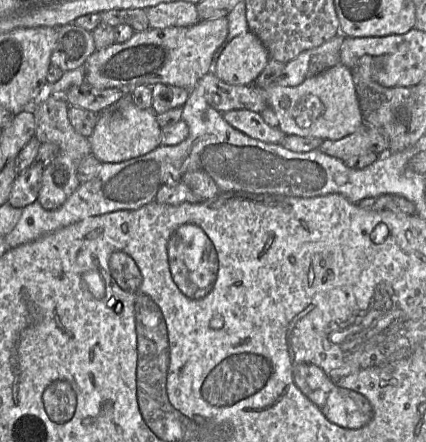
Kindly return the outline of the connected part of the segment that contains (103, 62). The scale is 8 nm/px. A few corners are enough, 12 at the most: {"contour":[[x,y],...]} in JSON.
{"contour":[[227,17],[148,28],[96,50],[85,83],[191,91],[212,72]]}

